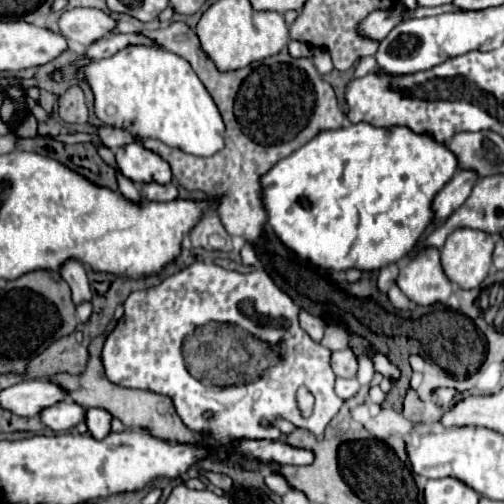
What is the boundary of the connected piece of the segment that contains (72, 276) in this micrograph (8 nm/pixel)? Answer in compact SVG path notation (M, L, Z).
M67 261L67 263L61 267L61 277L69 283L75 305L91 303L91 301L93 301L93 291L91 291L91 287L89 287L85 267L83 267L79 261Z

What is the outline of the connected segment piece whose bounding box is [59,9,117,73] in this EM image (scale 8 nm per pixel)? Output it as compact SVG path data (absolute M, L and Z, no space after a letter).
M71 9L63 13L59 21L59 33L67 39L69 51L62 55L77 61L75 73L79 67L90 62L84 57L84 47L79 47L78 44L91 45L97 39L113 33L115 27L117 21L99 9Z

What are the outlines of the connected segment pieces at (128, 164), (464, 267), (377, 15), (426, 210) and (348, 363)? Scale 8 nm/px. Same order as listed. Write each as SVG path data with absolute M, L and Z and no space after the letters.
M129 143L117 149L119 171L135 183L171 183L171 169L161 155L145 149L139 143Z
M455 229L441 249L441 265L449 281L461 289L479 287L489 273L493 247L493 235L487 231Z
M399 1L395 7L391 7L389 11L373 11L367 15L367 19L359 25L359 31L365 35L365 37L371 37L375 41L381 41L399 21L403 21L407 15L407 9L405 5Z
M357 123L335 131L321 131L261 177L263 201L269 215L267 223L289 249L317 267L377 271L401 261L413 251L433 221L433 195L449 183L457 169L457 155L447 145L437 143L431 135L417 135L409 127L381 129L369 123Z
M349 347L341 349L341 351L333 351L331 369L339 377L355 377L355 373L357 373L357 357L355 357L355 353Z

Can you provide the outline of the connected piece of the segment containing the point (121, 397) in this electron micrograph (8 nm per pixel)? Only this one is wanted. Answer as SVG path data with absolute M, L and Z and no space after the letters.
M99 347L89 349L89 361L87 367L81 375L71 375L71 373L59 373L59 387L63 387L67 391L67 395L73 397L73 401L77 401L83 407L99 407L109 411L115 419L119 419L125 427L129 429L149 429L155 437L167 439L167 441L179 441L179 443L187 443L187 441L197 441L199 437L193 435L193 431L189 431L179 415L175 413L173 401L165 395L159 393L151 393L151 391L141 391L141 389L125 389L119 387L115 383L111 383L105 373L103 373L103 365L99 361Z

